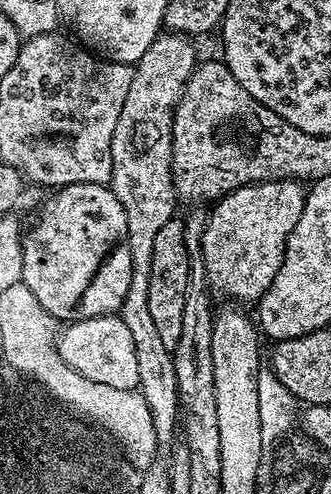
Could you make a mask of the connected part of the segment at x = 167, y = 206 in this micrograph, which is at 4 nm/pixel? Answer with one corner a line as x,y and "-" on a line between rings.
163,31
144,51
144,55
133,66
132,84
128,86
128,95
124,98
124,108
120,119
116,119
116,131
112,131
112,175
108,185
114,190
120,207
124,207
124,219
128,219
128,247
132,251
132,283
128,285
128,295
120,310
124,324
136,343
136,371
138,372
138,389
152,411
152,427
156,431
159,443
175,440
174,432
180,429
180,404
178,397
176,370
173,366
172,351
164,347
156,331
156,322
148,311
148,279
152,275
152,246
156,244
156,235
163,229
164,223
175,220
174,205
174,112
180,103
186,84
196,64
194,45
185,33

